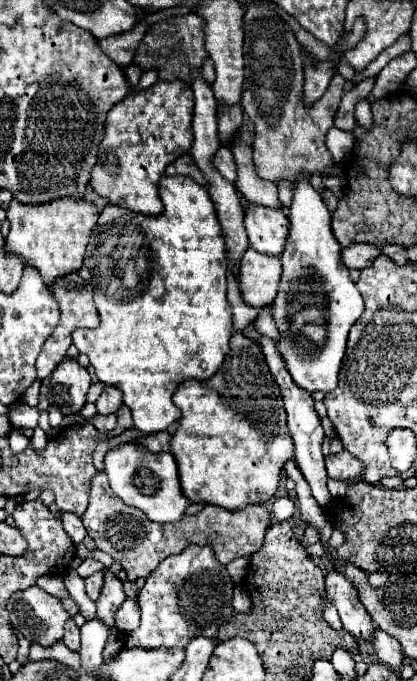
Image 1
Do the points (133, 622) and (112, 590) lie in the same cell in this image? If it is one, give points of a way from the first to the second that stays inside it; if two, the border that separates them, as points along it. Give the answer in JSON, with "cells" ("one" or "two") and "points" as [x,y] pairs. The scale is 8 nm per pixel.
{"cells":"two","points":[[114,628],[116,611],[119,609],[119,606],[123,604],[126,597]]}

